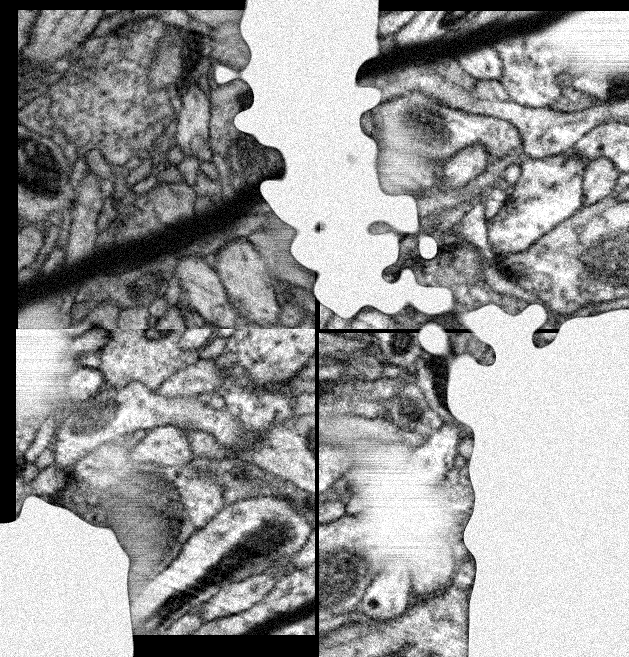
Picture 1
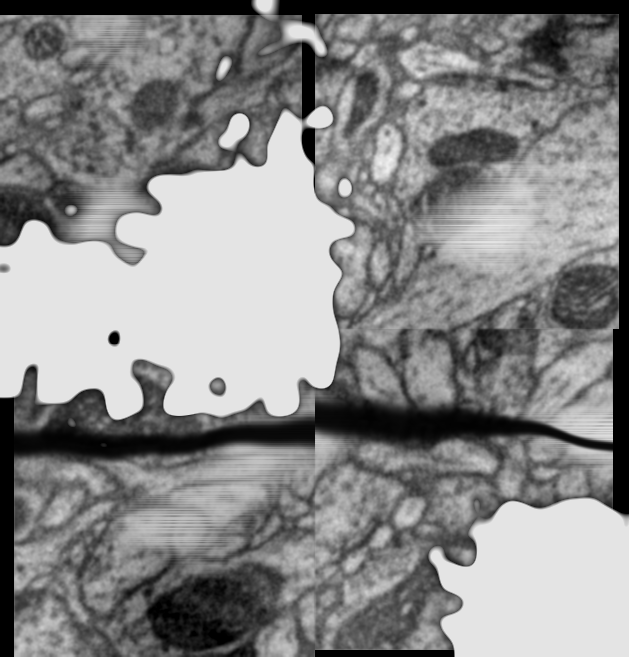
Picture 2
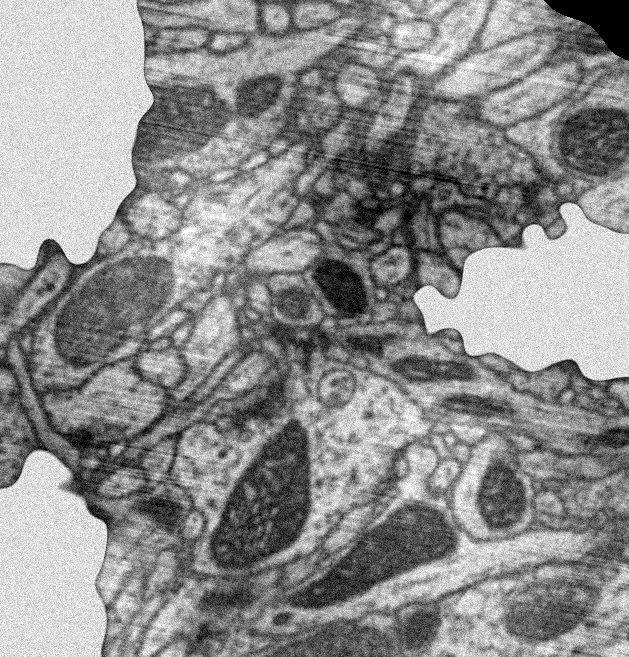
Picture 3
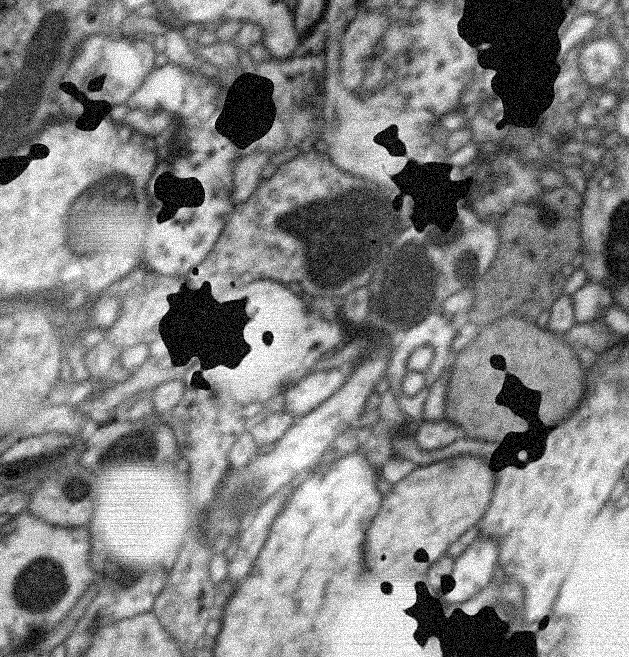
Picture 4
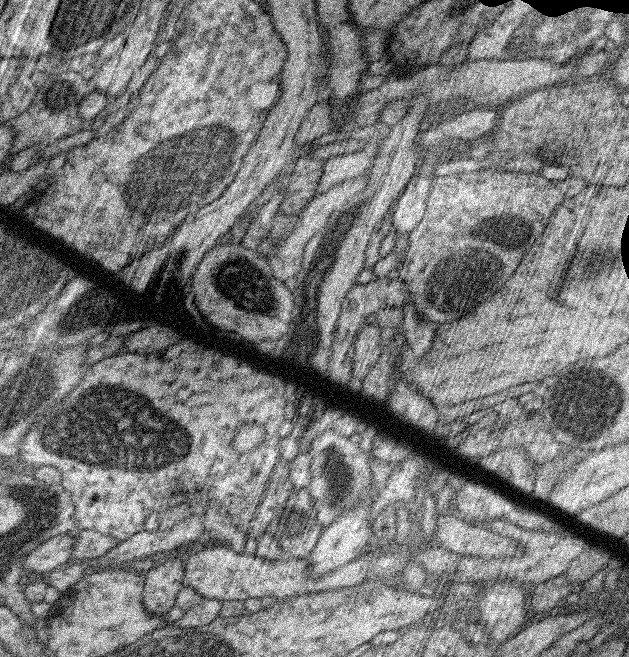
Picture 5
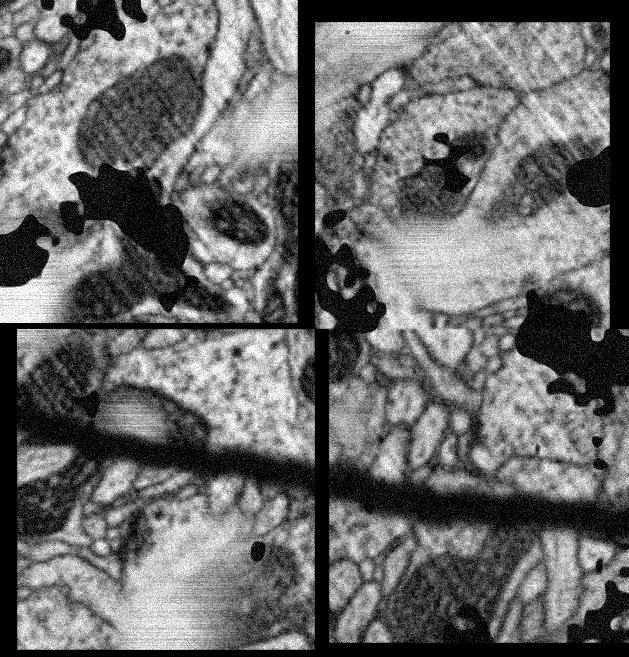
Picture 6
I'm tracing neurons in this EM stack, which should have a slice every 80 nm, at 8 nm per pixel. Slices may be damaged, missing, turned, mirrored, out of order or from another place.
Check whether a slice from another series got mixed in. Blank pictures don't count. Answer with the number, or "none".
4

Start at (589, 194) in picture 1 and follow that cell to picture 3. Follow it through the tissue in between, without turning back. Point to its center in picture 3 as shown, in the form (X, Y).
(165, 370)

